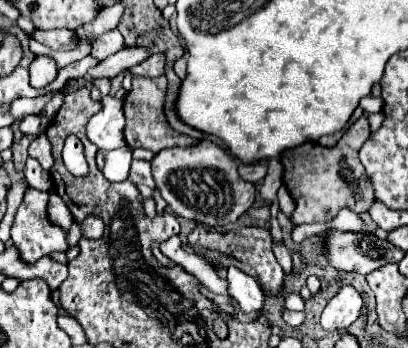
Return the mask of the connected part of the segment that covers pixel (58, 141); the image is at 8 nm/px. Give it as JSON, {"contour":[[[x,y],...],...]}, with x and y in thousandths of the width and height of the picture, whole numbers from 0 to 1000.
{"contour":[[[203,247],[203,253],[194,253],[189,264],[159,276],[159,293],[154,293],[150,316],[135,328],[130,351],[125,351],[120,368],[110,374],[110,385],[115,385],[115,397],[120,397],[125,420],[130,420],[130,454],[135,454],[135,466],[145,466],[159,391],[169,391],[169,385],[194,391],[194,402],[199,402],[213,425],[233,420],[233,414],[223,414],[223,408],[213,402],[213,391],[208,391],[208,362],[213,362],[213,345],[218,345],[243,310],[248,310],[243,293],[223,287],[213,247]]]}

